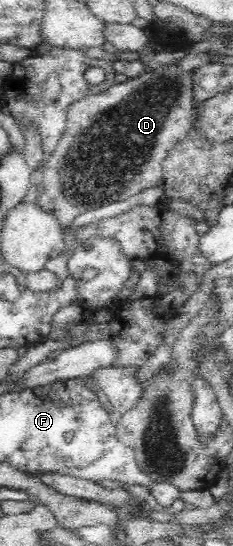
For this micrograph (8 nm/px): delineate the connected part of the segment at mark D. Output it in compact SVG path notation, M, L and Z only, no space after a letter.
M178 62L156 64L151 71L129 77L127 81L116 83L101 93L84 94L71 102L67 107L66 132L42 173L46 188L37 195L38 204L50 209L58 217L59 224L66 229L72 225L75 217L90 209L126 200L147 187L160 185L165 153L187 135L196 119L194 75L194 69L183 71Z

